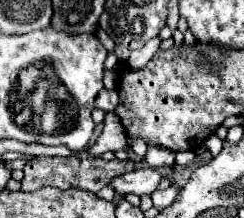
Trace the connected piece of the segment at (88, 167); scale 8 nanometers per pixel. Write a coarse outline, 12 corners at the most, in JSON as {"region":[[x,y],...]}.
{"region":[[86,149],[24,165],[22,191],[40,187],[98,193],[134,169]]}

